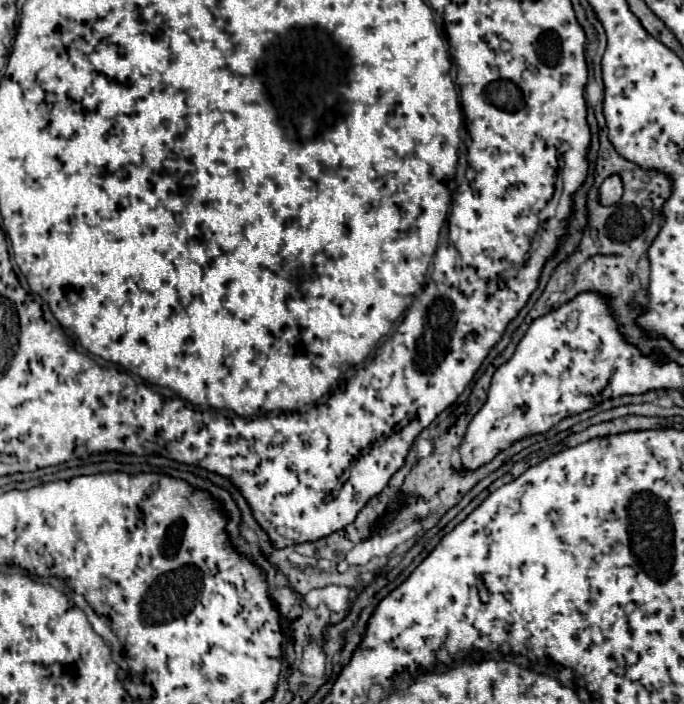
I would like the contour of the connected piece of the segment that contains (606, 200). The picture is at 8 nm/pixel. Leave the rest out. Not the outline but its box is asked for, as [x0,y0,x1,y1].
[598,176,622,206]

